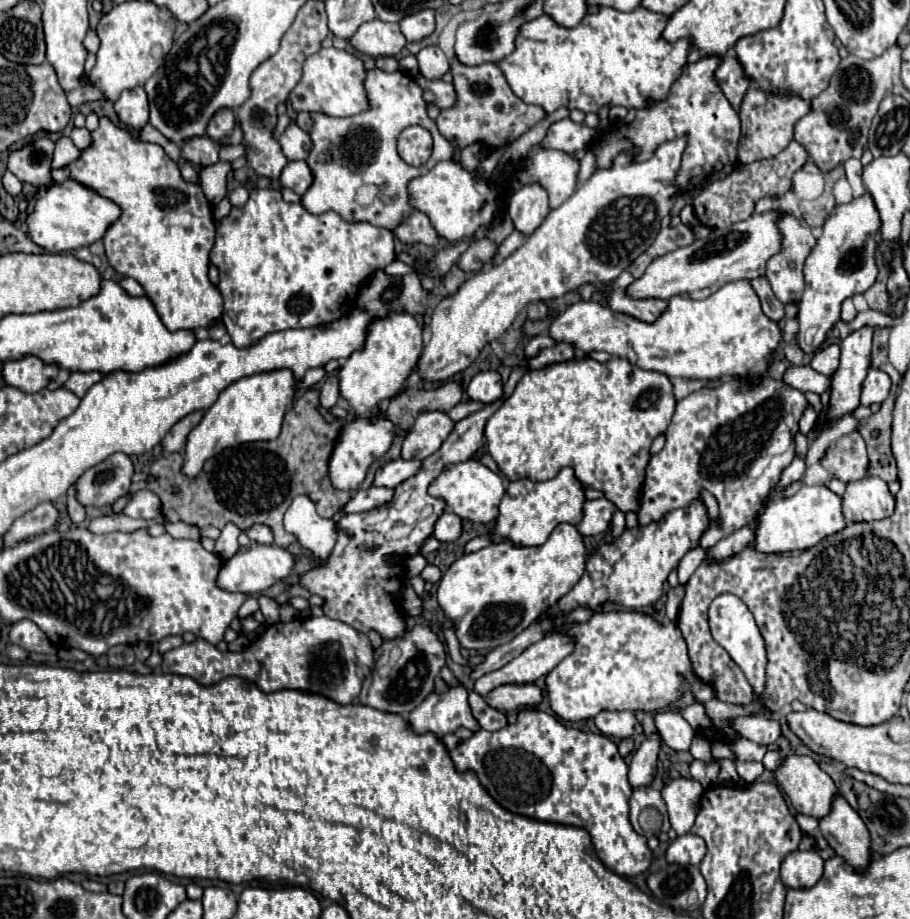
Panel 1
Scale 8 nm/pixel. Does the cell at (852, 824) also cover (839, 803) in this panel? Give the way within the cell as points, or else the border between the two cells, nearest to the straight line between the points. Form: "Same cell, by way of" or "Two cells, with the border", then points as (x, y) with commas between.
Same cell, by way of (850, 817)

